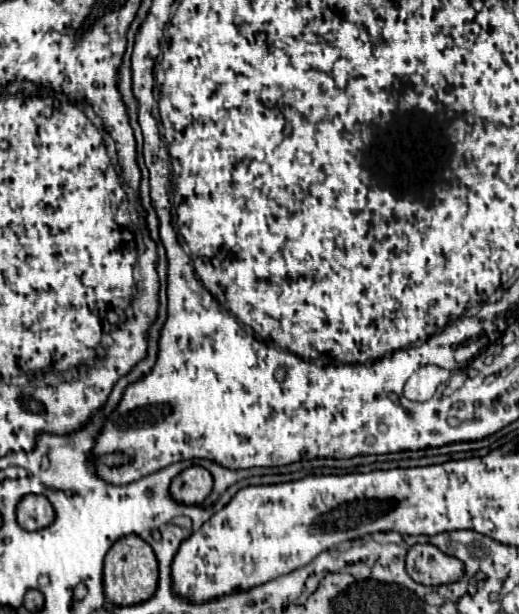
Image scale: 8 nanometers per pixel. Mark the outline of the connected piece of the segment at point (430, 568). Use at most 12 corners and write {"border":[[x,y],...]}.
{"border":[[413,545],[407,573],[421,585],[463,577],[463,561]]}

